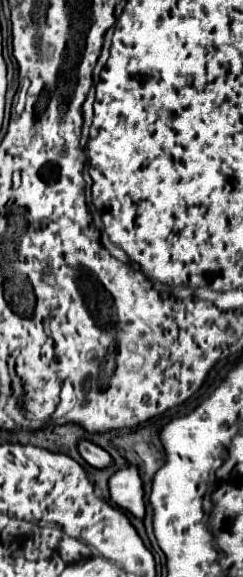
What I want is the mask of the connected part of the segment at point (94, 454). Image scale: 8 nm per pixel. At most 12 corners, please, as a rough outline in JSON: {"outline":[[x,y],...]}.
{"outline":[[78,440],[78,452],[94,468],[112,464],[100,446]]}

